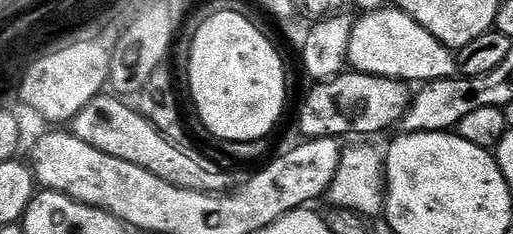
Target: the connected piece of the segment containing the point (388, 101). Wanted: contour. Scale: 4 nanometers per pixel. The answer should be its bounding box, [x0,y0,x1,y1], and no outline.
[299,71,412,139]

